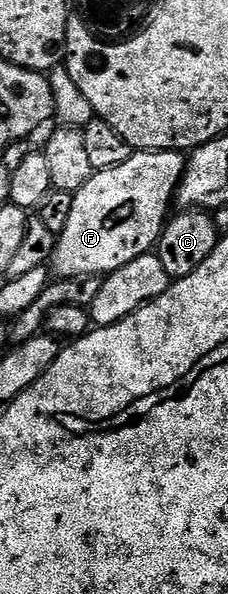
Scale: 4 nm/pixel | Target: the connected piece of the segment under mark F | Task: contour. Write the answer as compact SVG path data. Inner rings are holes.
M139 151L123 161L123 165L115 165L115 169L94 171L87 185L73 192L67 229L57 236L57 248L53 250L52 274L57 279L82 279L88 275L104 277L115 269L123 269L127 261L135 261L135 257L150 254L156 248L157 239L166 225L170 214L169 203L171 207L177 186L185 176L186 162L186 156L179 151Z

